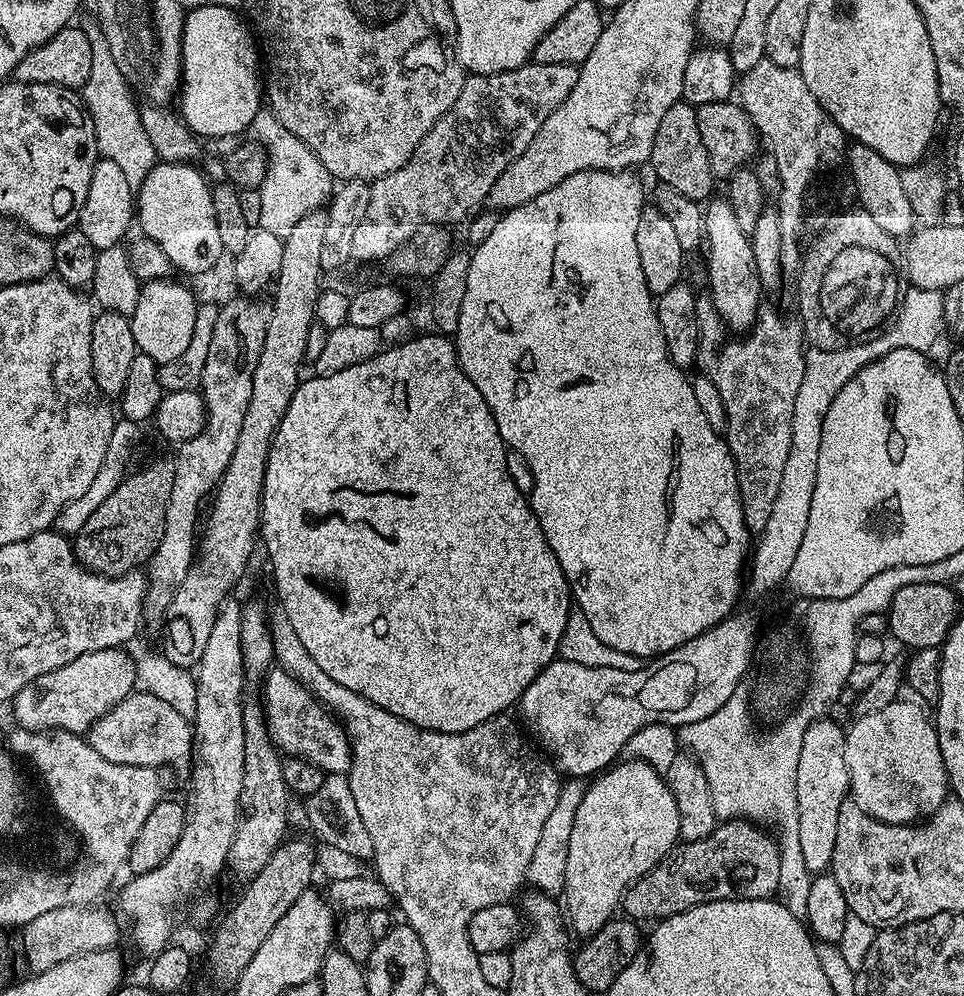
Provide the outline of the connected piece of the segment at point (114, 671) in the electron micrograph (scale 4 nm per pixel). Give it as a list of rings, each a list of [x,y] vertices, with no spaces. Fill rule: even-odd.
[[[124,648],[94,650],[90,654],[82,654],[82,658],[74,658],[74,662],[66,662],[66,666],[50,674],[42,674],[11,701],[10,709],[16,715],[15,723],[32,732],[55,730],[87,733],[92,724],[98,722],[98,718],[105,716],[134,691],[138,664],[126,653]]]

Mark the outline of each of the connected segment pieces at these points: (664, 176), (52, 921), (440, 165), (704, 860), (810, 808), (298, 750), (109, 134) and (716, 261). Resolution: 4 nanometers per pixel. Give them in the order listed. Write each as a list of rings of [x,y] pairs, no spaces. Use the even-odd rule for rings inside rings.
[[[681,102],[670,106],[658,125],[658,134],[654,134],[654,146],[650,168],[656,171],[656,180],[666,186],[674,186],[686,198],[697,202],[704,202],[713,195],[712,183],[714,177],[710,158],[706,154],[706,146],[702,146],[702,134],[698,134],[698,118],[696,108]]]
[[[63,904],[58,910],[50,910],[34,918],[34,922],[25,924],[24,960],[28,963],[27,971],[35,974],[50,970],[58,962],[66,962],[78,954],[86,954],[94,950],[113,947],[116,940],[116,924],[112,916],[101,906],[81,906],[78,904]]]
[[[529,62],[520,68],[489,76],[469,75],[454,106],[450,106],[447,114],[429,130],[426,138],[422,138],[407,164],[371,181],[370,203],[352,239],[352,260],[387,261],[393,252],[417,235],[422,226],[463,225],[469,218],[476,216],[487,201],[490,186],[498,182],[498,174],[502,174],[502,170],[506,170],[506,166],[510,166],[510,162],[518,158],[518,154],[522,154],[530,142],[534,142],[534,134],[538,134],[542,122],[546,122],[548,115],[564,101],[566,94],[574,90],[579,73],[579,67],[574,64]]]
[[[725,820],[706,838],[677,843],[662,862],[625,890],[623,915],[637,922],[659,922],[715,900],[773,899],[778,892],[780,846],[763,831],[750,820]]]
[[[823,719],[813,720],[804,731],[802,754],[798,757],[798,839],[799,845],[802,846],[806,870],[811,874],[824,874],[831,869],[834,838],[838,836],[838,818],[850,796],[845,729],[839,728],[832,720]]]
[[[279,666],[269,668],[263,677],[262,684],[264,684],[262,709],[264,718],[268,723],[268,732],[276,748],[285,757],[308,760],[325,774],[345,775],[349,766],[352,765],[352,746],[343,723],[312,695],[307,686],[284,668]]]
[[[89,18],[82,24],[86,38],[90,38],[90,78],[86,78],[82,89],[82,99],[94,122],[96,150],[103,159],[115,162],[124,173],[126,182],[130,182],[133,190],[139,190],[146,174],[158,159],[150,139],[146,136],[140,117],[138,104],[132,101],[128,79],[118,70],[118,62],[114,62],[114,54],[110,54],[110,42],[106,42],[106,34],[102,34],[99,20]]]
[[[716,196],[705,203],[704,235],[706,248],[708,244],[708,294],[712,297],[719,316],[723,318],[725,327],[736,334],[745,333],[756,322],[762,306],[760,298],[764,295],[764,287],[758,278],[751,237],[742,230],[725,197]]]

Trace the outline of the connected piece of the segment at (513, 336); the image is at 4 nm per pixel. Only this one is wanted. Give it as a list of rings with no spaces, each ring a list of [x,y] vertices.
[[[590,170],[589,172],[570,174],[570,178],[558,182],[558,186],[546,190],[546,194],[538,194],[538,198],[534,198],[522,206],[507,209],[499,217],[496,228],[488,235],[486,242],[471,249],[472,260],[467,275],[466,296],[462,301],[454,343],[456,345],[456,357],[460,360],[466,378],[470,378],[470,382],[474,382],[474,386],[478,386],[478,394],[482,394],[482,398],[486,398],[486,406],[490,406],[490,414],[494,414],[498,434],[515,455],[517,452],[524,459],[524,464],[528,467],[529,474],[532,475],[530,503],[538,522],[542,526],[542,534],[546,534],[546,542],[550,546],[550,550],[554,550],[554,558],[558,558],[558,562],[566,574],[566,582],[568,589],[572,592],[575,607],[586,616],[591,629],[606,646],[620,650],[624,654],[632,654],[641,658],[655,658],[661,656],[663,652],[669,652],[682,646],[690,638],[710,630],[718,622],[727,620],[729,616],[733,615],[734,609],[737,607],[737,605],[735,606],[736,599],[740,596],[740,588],[742,592],[740,575],[743,572],[745,575],[746,561],[750,556],[750,542],[748,546],[750,533],[744,521],[744,507],[740,501],[738,474],[734,466],[734,458],[728,449],[727,439],[721,433],[716,432],[714,426],[710,426],[710,422],[706,422],[706,414],[702,414],[702,409],[698,407],[698,398],[694,398],[694,386],[686,375],[685,369],[679,368],[676,363],[668,359],[666,338],[662,334],[662,326],[658,322],[658,314],[656,313],[656,301],[652,291],[646,286],[646,277],[642,274],[642,262],[638,259],[638,214],[646,207],[646,188],[644,192],[644,188],[640,185],[640,180],[636,175],[637,173],[632,170],[623,172]]]

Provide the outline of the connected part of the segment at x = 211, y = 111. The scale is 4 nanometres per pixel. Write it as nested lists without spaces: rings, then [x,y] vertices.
[[[198,6],[184,17],[178,115],[200,138],[239,137],[262,111],[262,56],[249,25],[239,15],[226,6]]]

